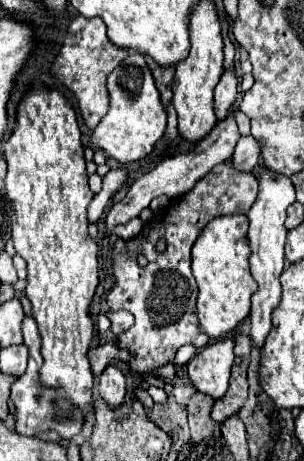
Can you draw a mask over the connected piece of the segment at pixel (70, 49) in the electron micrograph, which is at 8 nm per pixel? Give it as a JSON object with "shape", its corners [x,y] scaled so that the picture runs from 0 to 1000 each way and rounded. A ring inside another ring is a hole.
{"shape":[[[250,37],[217,72],[211,98],[178,128],[171,158],[224,189],[257,215],[257,232],[270,241],[270,254],[296,280],[309,280],[329,267],[329,254],[355,241],[355,193],[342,193],[342,176],[355,171],[355,158],[395,141],[395,132],[421,119],[421,106],[395,106],[355,89],[355,72],[342,63],[342,46],[322,37],[283,41],[283,37]]]}

